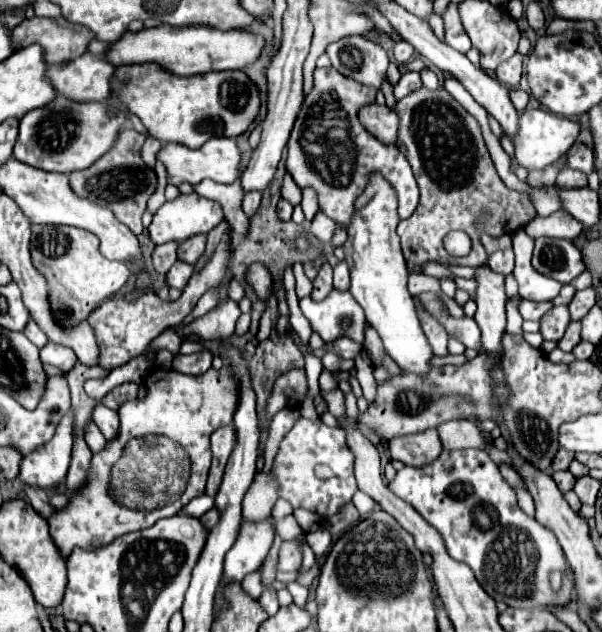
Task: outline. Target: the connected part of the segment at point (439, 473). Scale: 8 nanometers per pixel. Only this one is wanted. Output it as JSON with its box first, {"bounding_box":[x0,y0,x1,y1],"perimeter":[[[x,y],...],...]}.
{"bounding_box":[388,451,570,607],"perimeter":[[[442,451],[432,465],[400,469],[388,487],[438,529],[448,545],[450,557],[464,561],[474,571],[484,591],[496,601],[510,607],[538,607],[570,601],[570,581],[564,581],[560,593],[554,593],[548,583],[550,571],[566,567],[564,551],[556,535],[518,507],[514,489],[504,481],[498,465],[486,451]]]}

